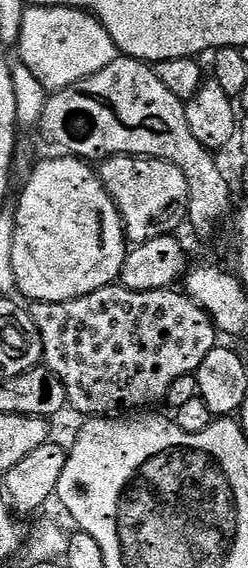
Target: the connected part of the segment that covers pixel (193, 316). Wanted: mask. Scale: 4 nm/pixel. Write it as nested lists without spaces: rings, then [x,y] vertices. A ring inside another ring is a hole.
[[[110,286],[103,290],[95,290],[83,298],[75,298],[67,302],[55,302],[54,304],[34,303],[31,308],[31,315],[43,342],[43,350],[45,351],[43,357],[44,367],[50,368],[63,382],[69,399],[68,407],[70,409],[74,408],[77,412],[82,412],[82,417],[85,418],[113,418],[118,414],[133,414],[138,410],[152,409],[149,408],[152,404],[157,404],[160,400],[162,403],[168,397],[171,386],[175,386],[175,382],[179,382],[179,378],[194,375],[203,362],[203,358],[207,358],[207,354],[211,354],[211,350],[218,347],[219,344],[219,340],[217,340],[219,339],[219,333],[217,327],[213,325],[213,319],[190,296],[186,296],[184,291],[181,290],[136,292],[130,288]]]

